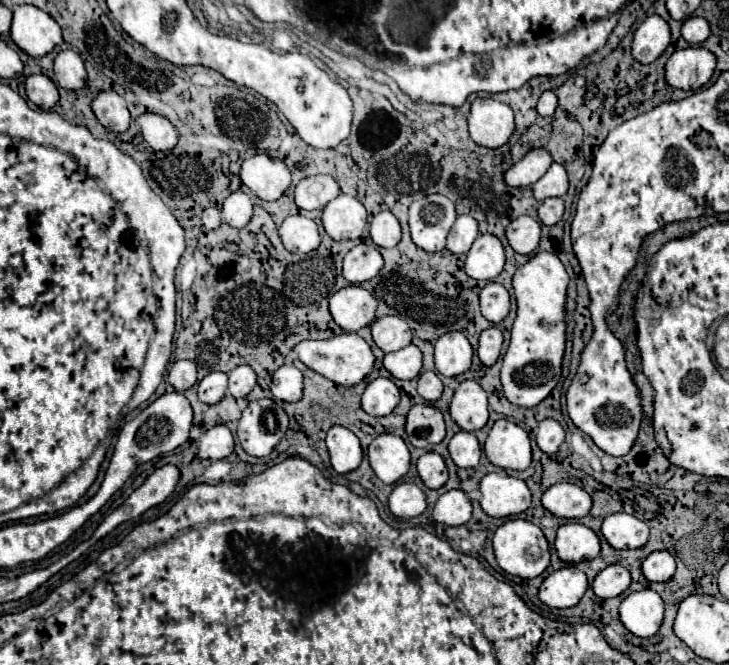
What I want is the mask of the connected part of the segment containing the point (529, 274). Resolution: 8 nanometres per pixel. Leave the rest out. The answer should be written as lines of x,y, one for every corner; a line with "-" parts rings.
536,253
514,275
518,315
512,327
510,347
502,361
502,387
510,403
534,407
544,401
562,377
562,357
566,349
566,287
568,273
554,253

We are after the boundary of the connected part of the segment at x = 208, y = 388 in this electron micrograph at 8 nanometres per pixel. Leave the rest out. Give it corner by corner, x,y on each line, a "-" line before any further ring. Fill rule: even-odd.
212,371
198,383
198,399
202,403
214,405
226,395
226,389
228,389
228,377
220,371

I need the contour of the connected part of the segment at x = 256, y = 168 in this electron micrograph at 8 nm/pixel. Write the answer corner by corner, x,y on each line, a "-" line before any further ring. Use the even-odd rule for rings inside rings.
254,155
242,163
240,179
262,201
276,201
290,187
290,169
280,159
268,155

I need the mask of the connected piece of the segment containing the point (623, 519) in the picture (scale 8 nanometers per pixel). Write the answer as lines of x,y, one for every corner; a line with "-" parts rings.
628,513
608,515
602,533
614,549
640,549
648,541
648,525

